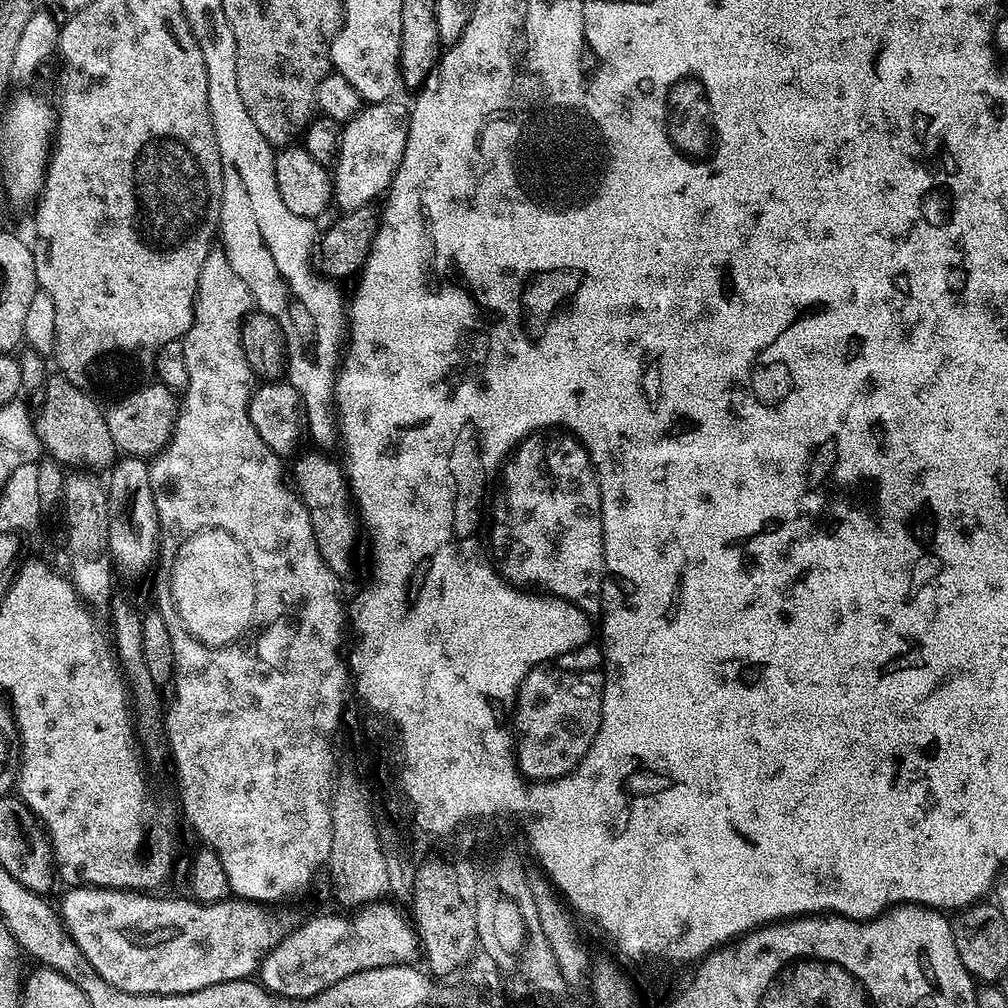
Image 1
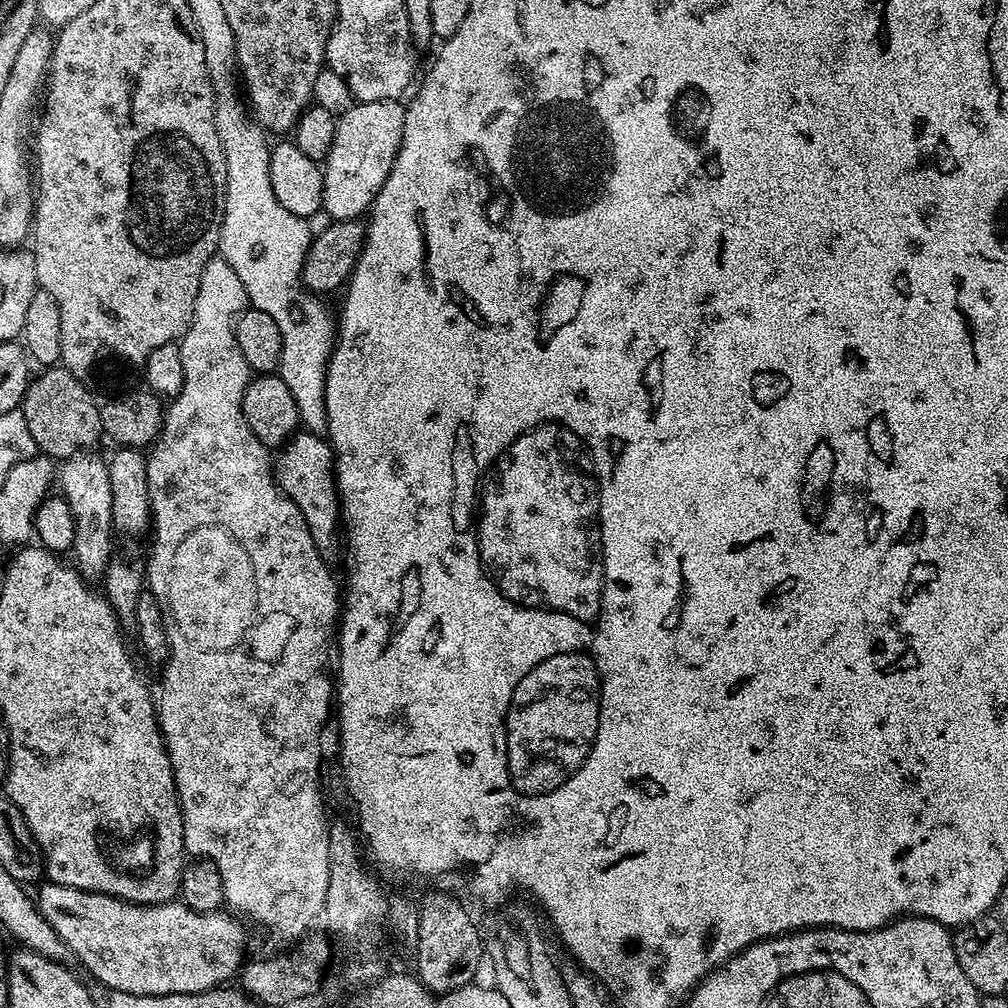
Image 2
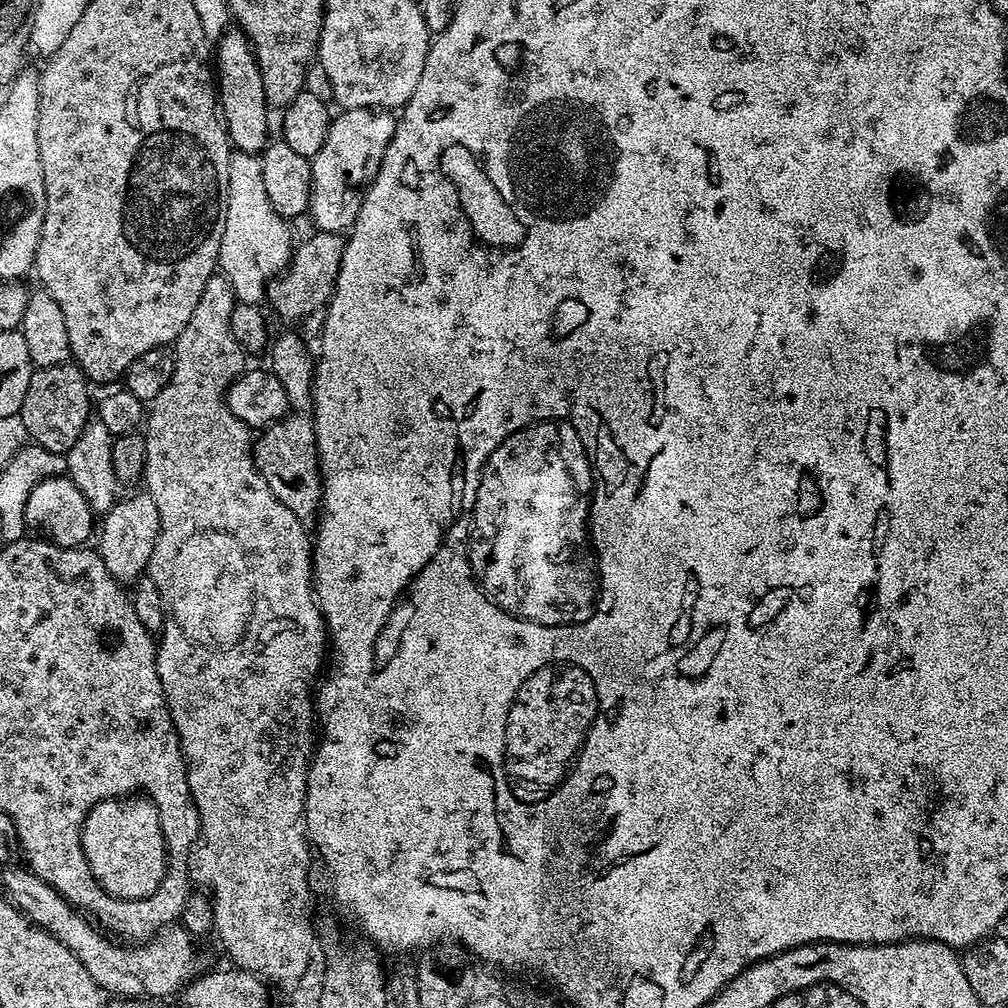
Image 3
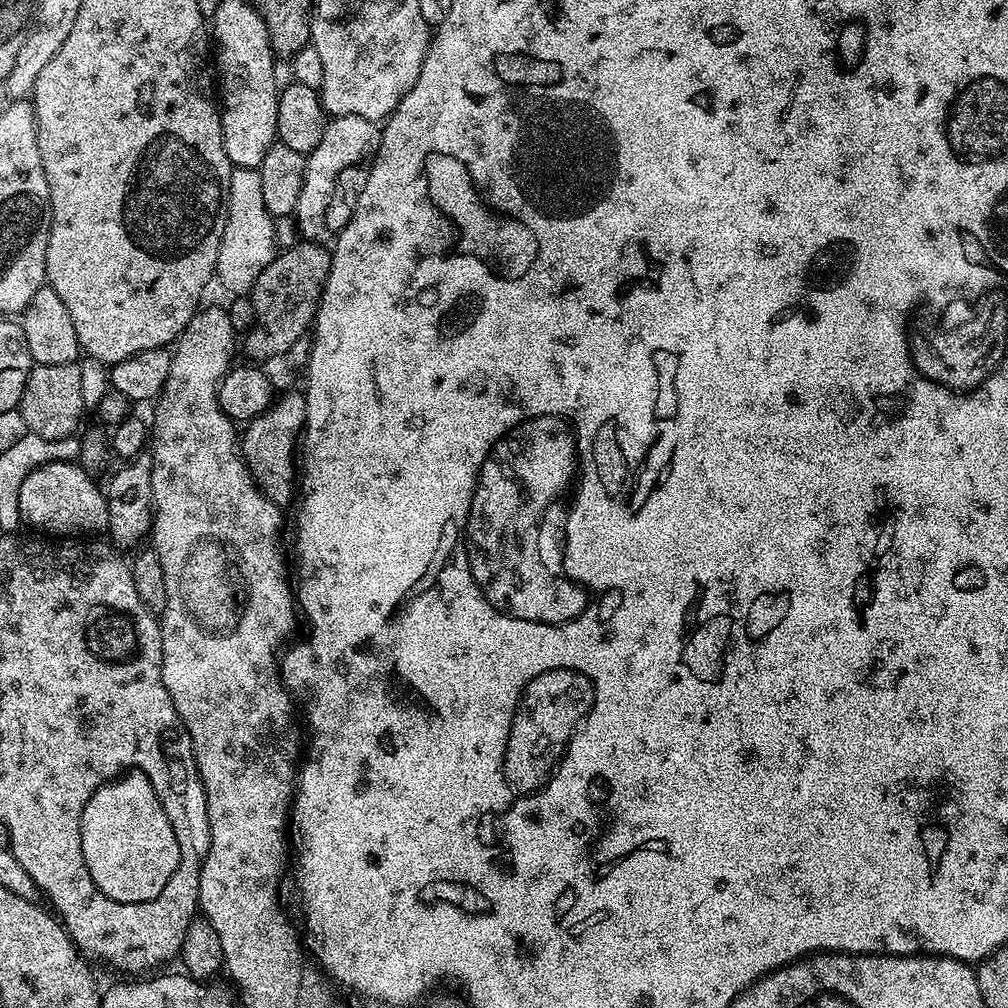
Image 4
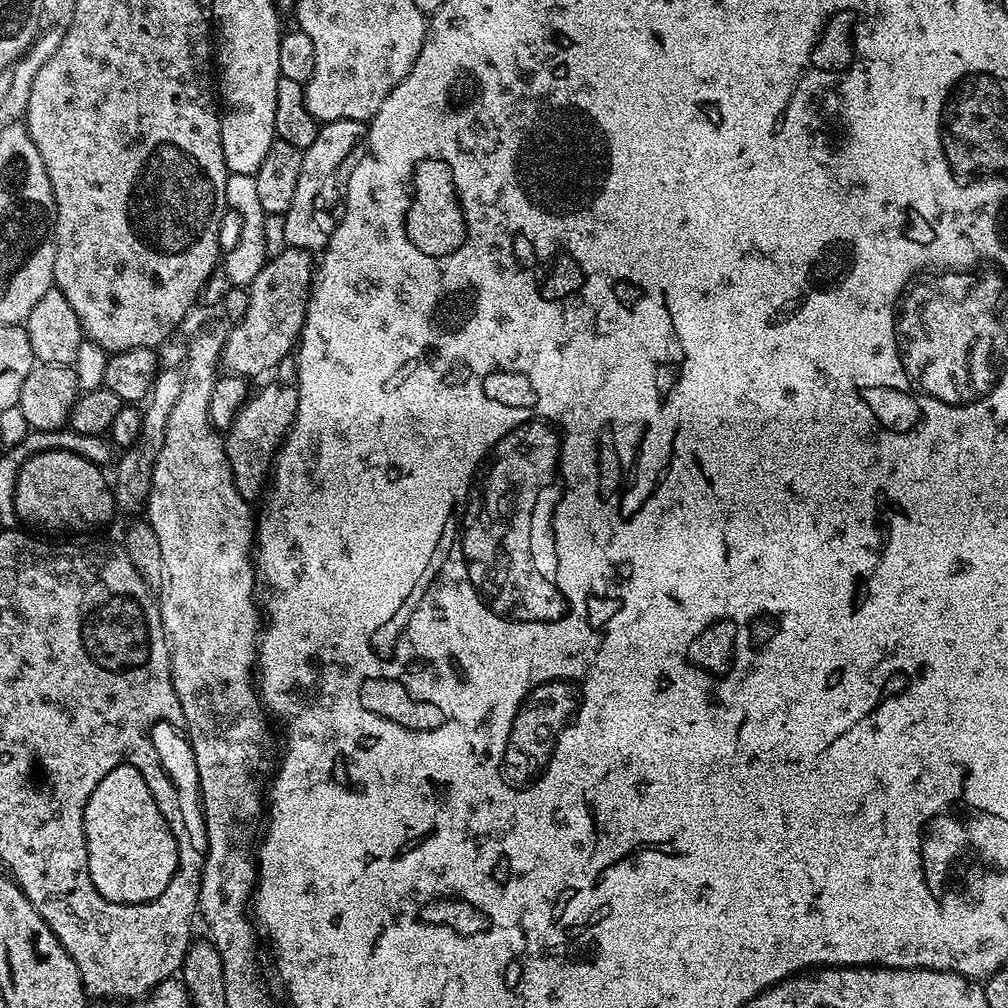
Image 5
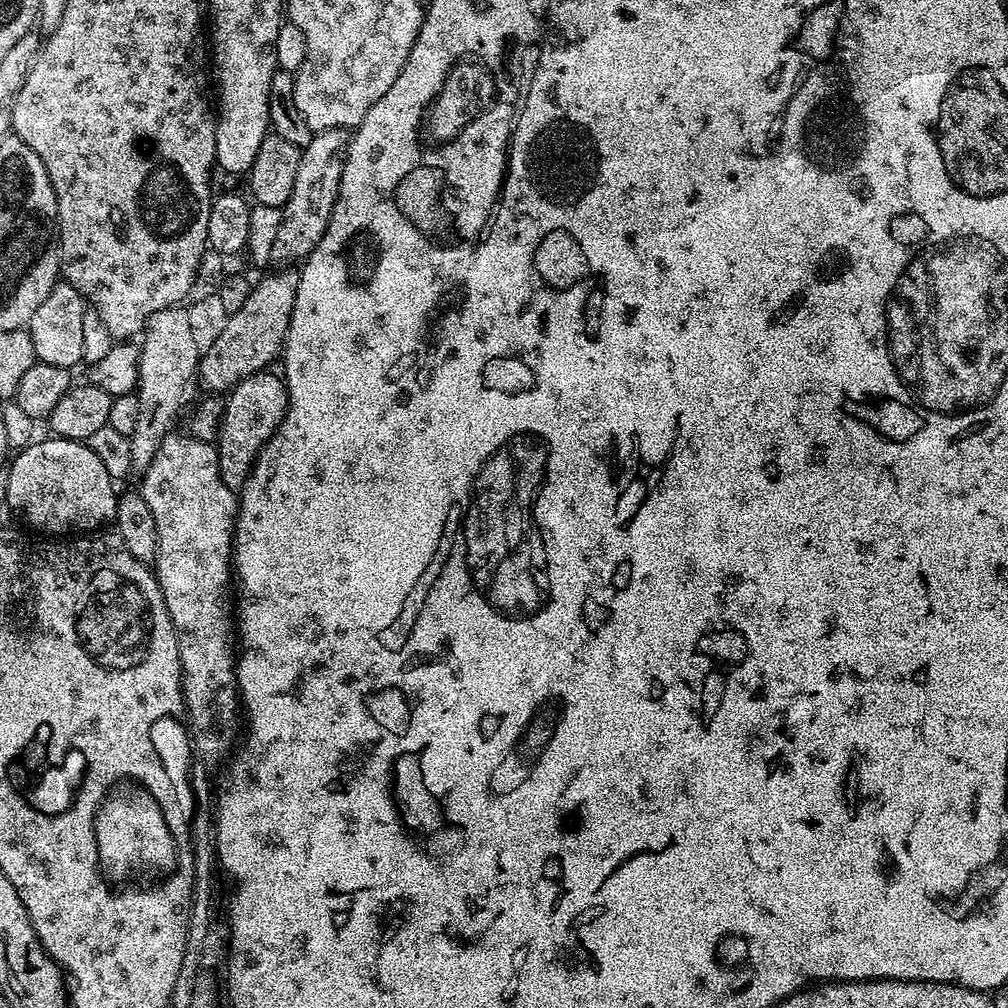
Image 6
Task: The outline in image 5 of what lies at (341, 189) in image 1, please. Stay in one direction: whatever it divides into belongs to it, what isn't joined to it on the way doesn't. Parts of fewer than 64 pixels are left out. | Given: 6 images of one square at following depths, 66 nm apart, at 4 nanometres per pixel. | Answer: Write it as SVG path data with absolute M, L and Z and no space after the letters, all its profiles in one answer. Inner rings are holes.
M339 120L323 125L320 133L314 138L314 142L310 142L310 146L303 149L302 174L298 174L298 187L294 190L294 202L290 202L290 210L286 210L283 214L287 247L301 248L316 254L330 242L338 219L336 171L343 166L344 159L355 150L356 143L358 143L358 148L365 136L366 128L361 121Z

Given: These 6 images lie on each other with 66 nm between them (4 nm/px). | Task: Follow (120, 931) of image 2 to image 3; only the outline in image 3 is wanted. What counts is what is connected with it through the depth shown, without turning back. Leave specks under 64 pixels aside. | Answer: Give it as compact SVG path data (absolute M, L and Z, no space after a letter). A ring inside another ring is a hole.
M27 867L8 868L4 872L4 888L7 899L11 900L32 923L45 928L51 936L58 938L62 946L66 946L86 966L90 978L105 993L111 994L116 998L140 998L143 992L148 996L168 996L171 992L179 993L183 985L193 979L196 968L196 948L194 937L179 923L170 924L166 928L160 929L156 935L149 940L136 943L117 942L111 935L105 934L85 913L79 908L74 907L65 896L60 896L54 886L50 886L38 874L34 874Z

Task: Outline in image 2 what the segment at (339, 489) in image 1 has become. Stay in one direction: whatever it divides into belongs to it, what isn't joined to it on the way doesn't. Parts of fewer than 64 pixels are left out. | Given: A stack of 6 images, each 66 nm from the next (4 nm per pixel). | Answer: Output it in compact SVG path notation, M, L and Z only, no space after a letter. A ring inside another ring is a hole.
M300 430L274 456L276 485L302 510L302 518L314 538L314 546L325 561L332 562L335 548L342 544L340 491L336 489L336 469L332 445L323 435Z

